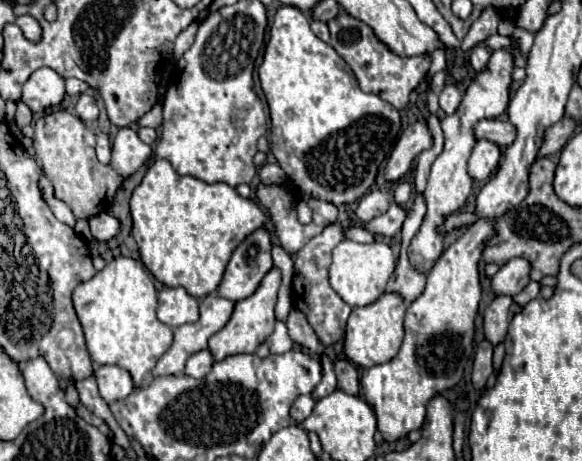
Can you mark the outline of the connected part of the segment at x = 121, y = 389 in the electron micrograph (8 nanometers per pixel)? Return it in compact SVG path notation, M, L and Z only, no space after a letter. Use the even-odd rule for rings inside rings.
M100 366L100 368L94 372L94 376L96 376L96 380L98 380L100 396L102 396L108 404L126 398L126 396L134 390L132 376L128 374L128 370L120 368L120 366Z

